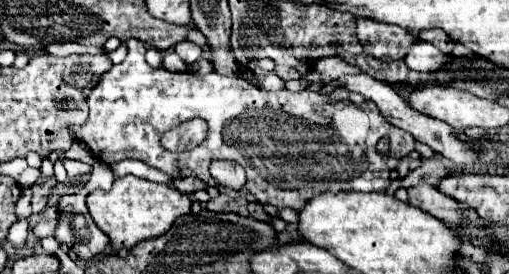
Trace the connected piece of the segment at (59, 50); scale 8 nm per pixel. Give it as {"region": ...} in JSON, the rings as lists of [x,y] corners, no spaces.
{"region":[[[52,43],[46,46],[44,50],[59,57],[71,54],[97,55],[97,53],[105,53],[103,49],[97,49],[97,47],[83,47],[80,43]]]}

